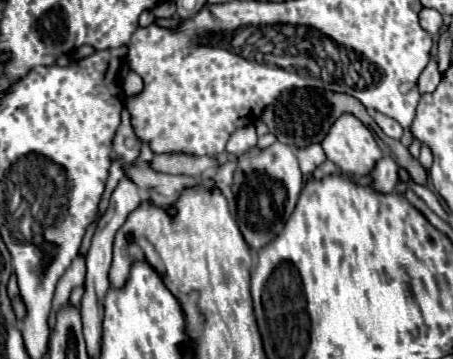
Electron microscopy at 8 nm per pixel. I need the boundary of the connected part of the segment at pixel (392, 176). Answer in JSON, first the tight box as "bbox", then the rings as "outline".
{"bbox":[370,157,398,195],"outline":[[[382,157],[376,165],[376,169],[370,173],[370,177],[372,177],[370,187],[376,193],[382,193],[382,195],[392,193],[396,181],[398,181],[398,165],[390,157]]]}

